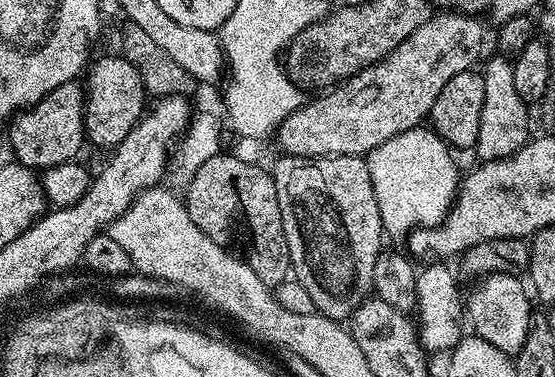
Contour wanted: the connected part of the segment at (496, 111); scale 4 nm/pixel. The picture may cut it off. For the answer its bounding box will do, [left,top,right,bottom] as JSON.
[474,55,530,162]

